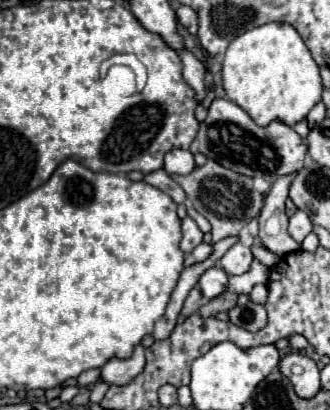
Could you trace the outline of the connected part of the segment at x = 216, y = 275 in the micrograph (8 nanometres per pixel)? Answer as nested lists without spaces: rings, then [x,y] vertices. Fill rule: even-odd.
[[[217,266],[205,270],[199,278],[199,290],[207,300],[223,294],[225,288],[227,288],[227,274]]]

